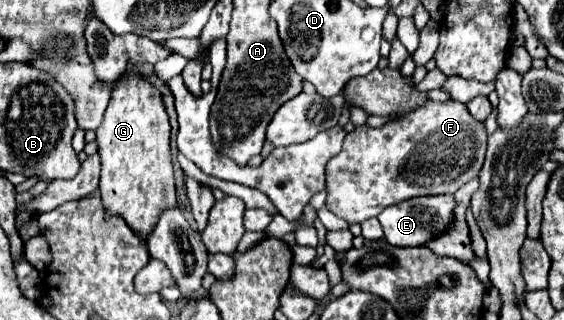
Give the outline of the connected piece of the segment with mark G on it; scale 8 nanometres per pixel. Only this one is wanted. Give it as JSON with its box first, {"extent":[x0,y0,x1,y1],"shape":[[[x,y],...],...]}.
{"extent":[97,70,177,242],"shape":[[[129,70],[129,74],[117,82],[105,118],[97,128],[101,156],[99,192],[105,212],[123,218],[125,224],[145,242],[161,214],[177,206],[169,134],[171,126],[161,92]]]}

